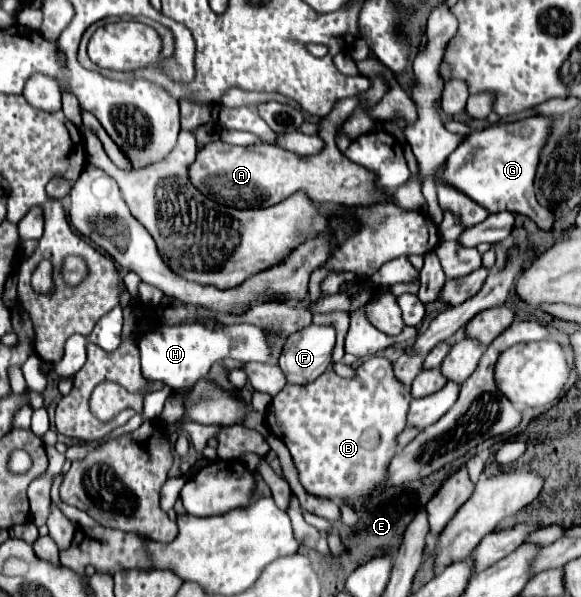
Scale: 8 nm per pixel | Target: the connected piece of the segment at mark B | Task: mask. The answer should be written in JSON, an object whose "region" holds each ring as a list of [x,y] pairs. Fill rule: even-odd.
{"region":[[[370,356],[358,366],[354,378],[340,378],[334,370],[328,370],[316,382],[304,386],[286,384],[266,410],[266,426],[270,434],[278,434],[290,450],[300,482],[310,494],[350,504],[354,504],[354,500],[366,502],[372,496],[372,488],[378,488],[386,478],[386,466],[396,452],[396,438],[406,426],[410,400],[410,388],[394,376],[392,362],[382,356]]]}

